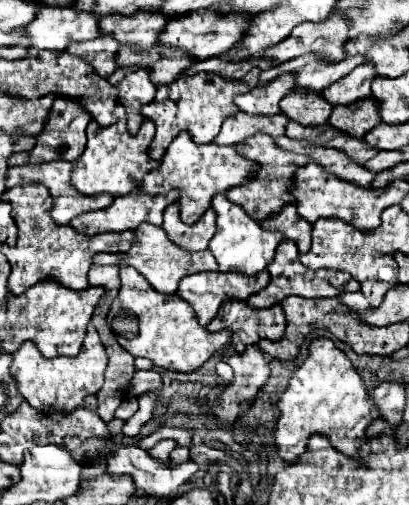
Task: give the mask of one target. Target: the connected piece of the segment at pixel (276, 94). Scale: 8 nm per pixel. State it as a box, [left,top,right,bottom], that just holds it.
[234,76,294,114]

